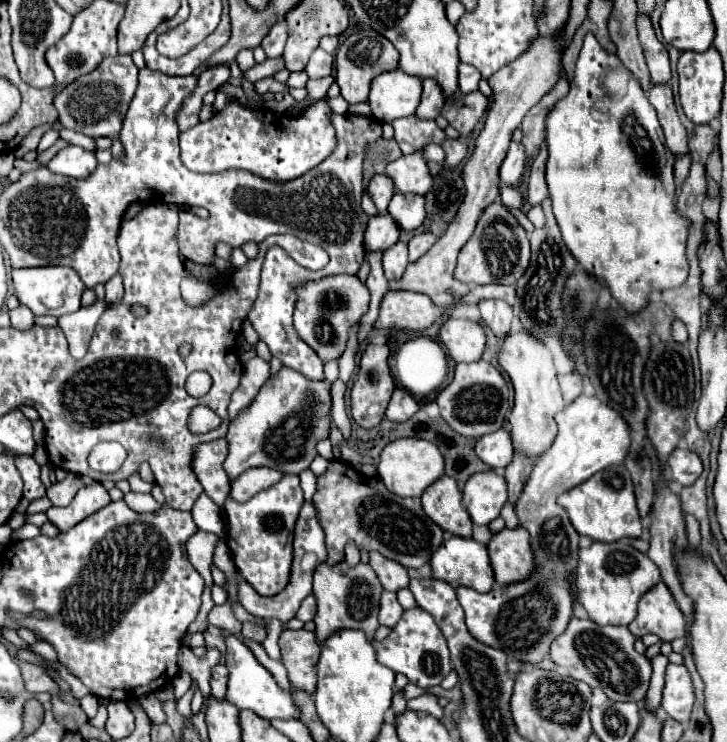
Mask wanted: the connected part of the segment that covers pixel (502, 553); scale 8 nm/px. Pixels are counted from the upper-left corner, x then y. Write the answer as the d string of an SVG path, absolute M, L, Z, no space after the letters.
M525 527L503 529L489 541L489 557L499 585L511 585L529 579L535 571L535 557Z

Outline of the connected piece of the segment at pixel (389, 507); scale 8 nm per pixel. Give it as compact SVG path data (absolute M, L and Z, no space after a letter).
M331 461L327 471L317 477L313 501L325 531L329 565L341 563L345 559L345 545L353 541L359 551L379 551L381 555L399 561L405 569L419 569L429 563L429 557L445 539L443 529L425 515L419 497L397 497L385 489L379 477L365 477L343 461Z

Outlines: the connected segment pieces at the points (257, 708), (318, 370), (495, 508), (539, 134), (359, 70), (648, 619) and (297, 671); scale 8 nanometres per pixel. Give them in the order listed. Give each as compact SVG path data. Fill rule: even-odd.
M227 637L227 661L229 669L229 689L227 689L227 699L237 707L237 709L251 709L259 717L273 721L273 719L285 719L285 717L297 717L297 707L293 705L291 693L283 691L273 675L255 659L251 649L237 637Z
M253 309L249 313L249 321L253 323L255 331L259 333L259 339L265 341L267 347L271 349L271 355L277 357L283 365L297 369L301 375L311 377L313 381L325 381L323 361L293 329L293 309Z
M495 471L475 473L465 483L463 505L475 525L489 525L493 519L497 519L505 501L507 485L505 479Z
M561 75L559 83L555 85L553 91L549 91L533 109L529 109L529 113L523 119L521 131L523 131L523 145L527 147L529 153L537 153L545 140L545 117L549 113L549 109L567 95L569 83L565 81L565 75Z
M361 29L351 33L335 53L335 81L341 87L341 95L347 103L365 103L369 97L369 83L385 71L399 67L399 53L385 37L379 37L371 29Z
M665 583L655 585L641 597L639 613L633 619L633 625L629 625L629 631L635 637L653 633L661 641L673 641L685 635L685 615L679 611Z
M285 629L279 639L279 647L283 655L281 661L287 667L291 685L313 695L317 681L315 665L321 653L321 647L315 641L315 633L305 629L299 631Z

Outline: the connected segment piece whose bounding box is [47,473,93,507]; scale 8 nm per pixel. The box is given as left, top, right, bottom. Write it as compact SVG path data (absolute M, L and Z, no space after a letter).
M67 473L67 477L65 477L63 481L51 485L51 487L47 489L47 497L49 497L49 501L51 501L53 505L65 507L65 505L69 505L69 503L73 501L73 497L77 495L77 491L79 491L81 487L89 485L89 483L93 483L93 479L89 479L89 477L85 477L85 475Z

